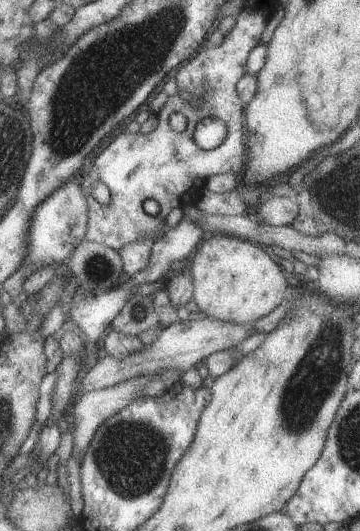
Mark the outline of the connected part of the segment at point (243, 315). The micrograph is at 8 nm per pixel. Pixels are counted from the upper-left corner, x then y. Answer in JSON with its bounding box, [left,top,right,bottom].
[190,235,295,322]

